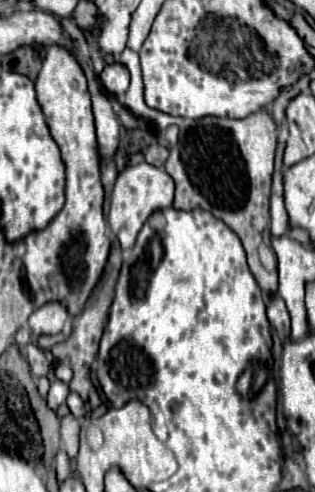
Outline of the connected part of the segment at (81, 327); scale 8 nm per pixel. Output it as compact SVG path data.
M113 239L113 247L111 247L111 255L109 255L107 267L105 267L105 271L103 271L97 287L93 289L91 297L87 299L87 305L85 305L83 313L73 319L73 331L71 331L67 343L59 343L59 345L55 345L51 349L53 359L57 359L57 361L69 359L69 365L73 365L71 369L75 373L73 381L69 383L69 389L77 391L83 397L85 405L89 405L93 409L101 405L101 399L99 399L97 389L91 383L91 365L95 361L95 355L97 355L97 349L99 349L99 339L101 339L105 323L107 323L107 315L109 315L109 307L111 307L111 301L113 301L115 283L117 283L117 275L119 275L119 267L121 267L121 249L119 249L119 243L115 243L115 239Z

